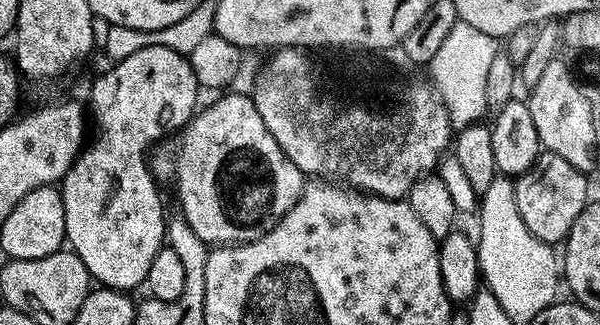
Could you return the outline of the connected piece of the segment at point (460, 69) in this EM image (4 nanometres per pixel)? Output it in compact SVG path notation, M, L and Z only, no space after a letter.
M459 22L451 29L451 34L447 34L443 47L435 53L435 58L431 58L427 65L428 79L444 102L454 129L460 130L469 124L478 123L484 117L481 115L487 112L487 70L498 55L498 37L483 34L483 30L475 30L475 26Z

